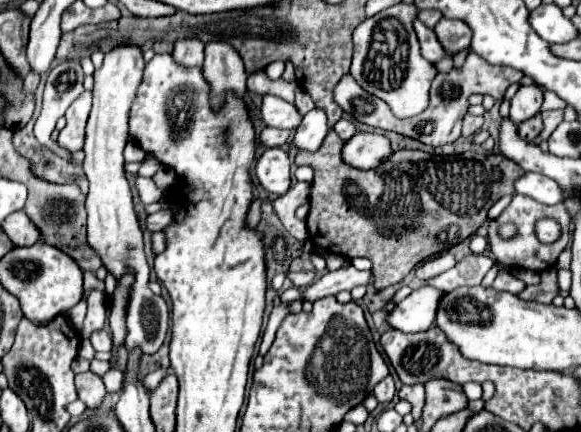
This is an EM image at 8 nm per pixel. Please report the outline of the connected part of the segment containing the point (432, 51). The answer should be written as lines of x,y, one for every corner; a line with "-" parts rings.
416,20
416,22
414,22
414,30
416,30
418,40
420,40
422,56
424,56
428,62
436,64
436,62
440,62
440,60
444,60
444,58
454,58
454,56
456,56
456,52
442,50
442,44
438,42
438,38
436,38
434,30
426,28
420,20

